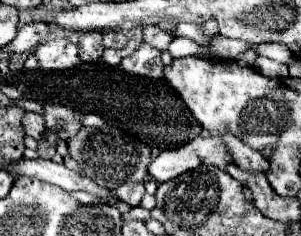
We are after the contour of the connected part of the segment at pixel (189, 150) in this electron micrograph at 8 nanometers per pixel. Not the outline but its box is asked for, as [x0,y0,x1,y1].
[148,136,234,182]

